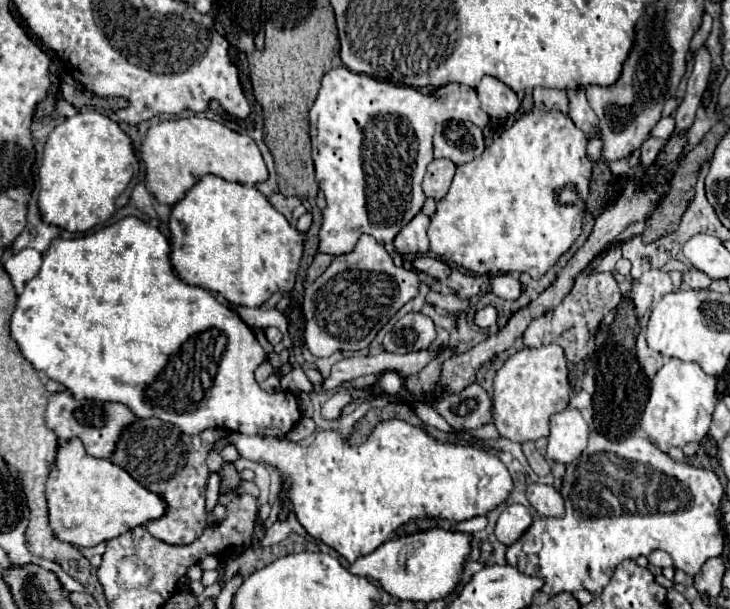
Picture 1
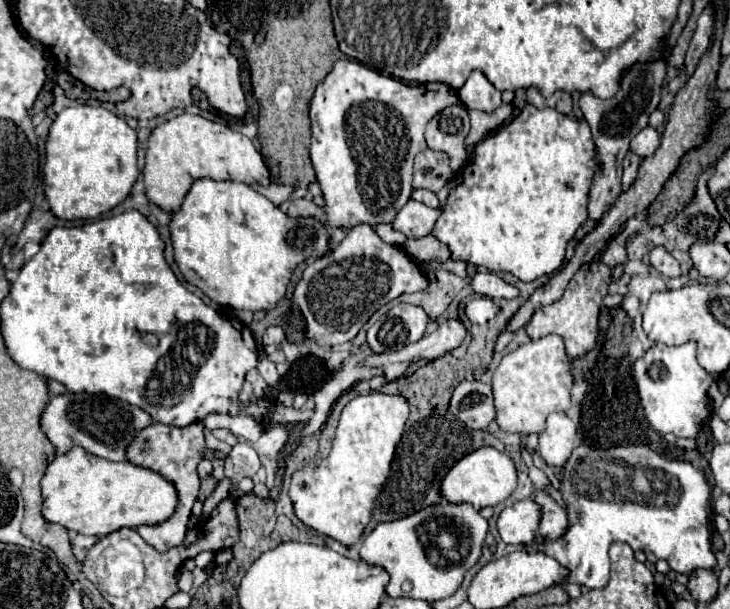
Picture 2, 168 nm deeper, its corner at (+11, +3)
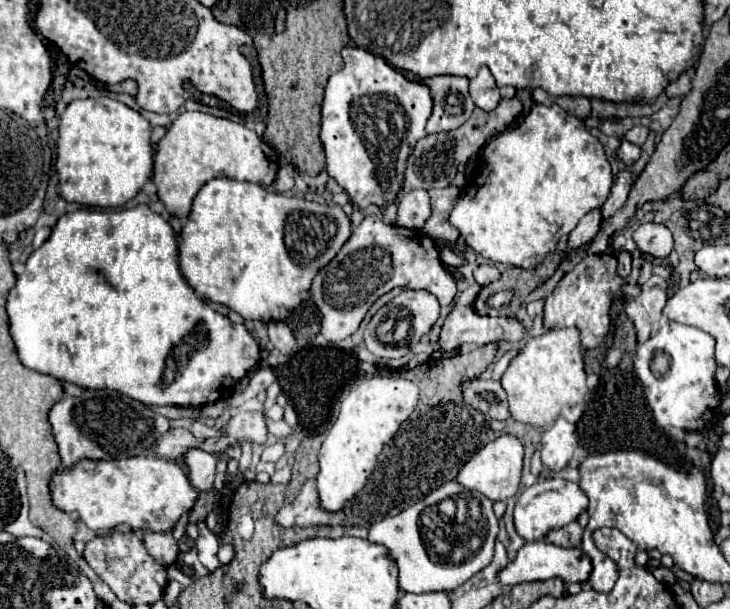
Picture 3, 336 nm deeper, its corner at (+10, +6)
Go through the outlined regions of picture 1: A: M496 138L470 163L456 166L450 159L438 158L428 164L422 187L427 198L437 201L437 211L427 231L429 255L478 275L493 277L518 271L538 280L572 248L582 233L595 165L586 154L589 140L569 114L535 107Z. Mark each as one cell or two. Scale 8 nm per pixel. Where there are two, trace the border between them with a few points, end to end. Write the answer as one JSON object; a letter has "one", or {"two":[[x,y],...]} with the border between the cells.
{"A":{"two":[[457,166],[445,195],[437,201]]}}

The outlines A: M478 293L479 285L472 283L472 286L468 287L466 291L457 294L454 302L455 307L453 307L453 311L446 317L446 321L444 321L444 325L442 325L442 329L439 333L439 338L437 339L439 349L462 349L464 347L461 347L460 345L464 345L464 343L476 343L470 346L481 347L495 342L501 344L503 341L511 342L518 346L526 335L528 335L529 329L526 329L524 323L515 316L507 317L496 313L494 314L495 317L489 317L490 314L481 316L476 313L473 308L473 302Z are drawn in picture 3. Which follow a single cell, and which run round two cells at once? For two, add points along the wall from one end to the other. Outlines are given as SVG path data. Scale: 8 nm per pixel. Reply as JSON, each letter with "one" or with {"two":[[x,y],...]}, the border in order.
{"A":"one"}

